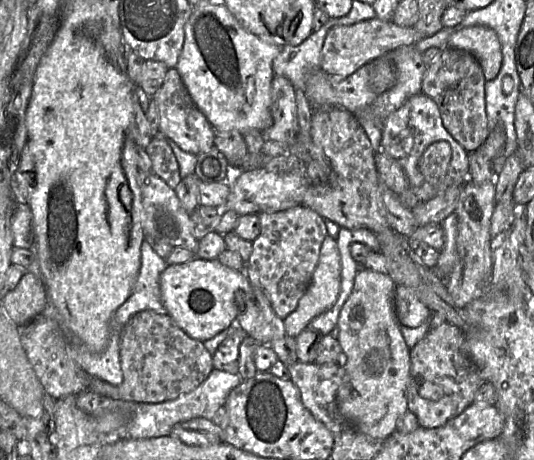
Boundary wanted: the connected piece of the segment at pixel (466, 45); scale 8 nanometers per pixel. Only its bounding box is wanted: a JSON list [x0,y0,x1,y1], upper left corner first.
[447,25,502,81]

